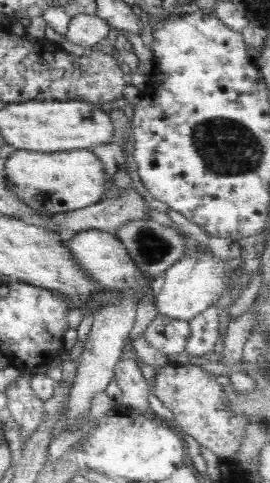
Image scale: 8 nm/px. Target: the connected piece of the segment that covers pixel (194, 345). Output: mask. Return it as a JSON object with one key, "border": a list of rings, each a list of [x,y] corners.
{"border":[[[210,306],[204,313],[196,315],[189,322],[191,334],[185,345],[186,357],[203,357],[213,351],[218,343],[218,306]]]}

